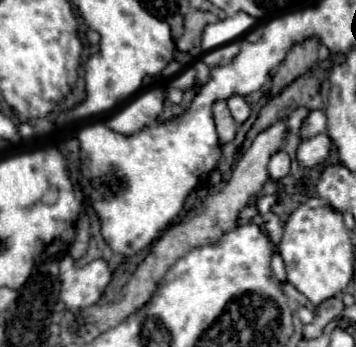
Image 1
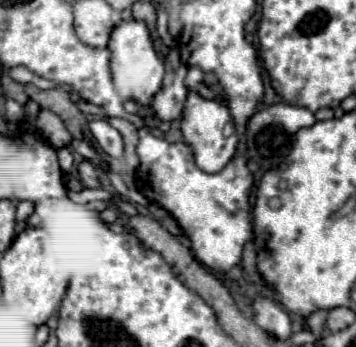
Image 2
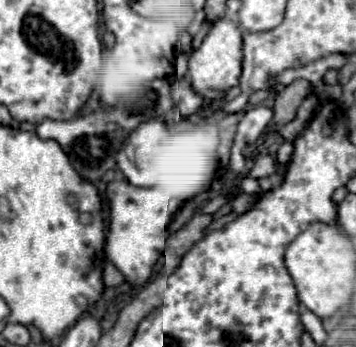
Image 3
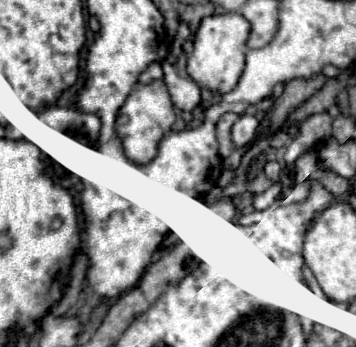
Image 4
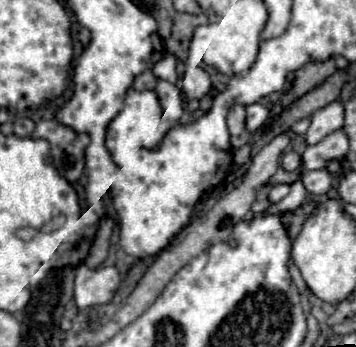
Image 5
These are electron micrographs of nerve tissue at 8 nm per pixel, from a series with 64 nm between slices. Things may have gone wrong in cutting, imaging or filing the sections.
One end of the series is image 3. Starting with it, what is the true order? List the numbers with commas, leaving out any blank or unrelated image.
3, 2, 4, 5, 1

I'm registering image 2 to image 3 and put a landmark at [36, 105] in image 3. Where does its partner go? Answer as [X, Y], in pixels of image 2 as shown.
[318, 92]

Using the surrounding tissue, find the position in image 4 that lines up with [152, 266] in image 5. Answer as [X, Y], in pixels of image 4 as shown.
[118, 305]

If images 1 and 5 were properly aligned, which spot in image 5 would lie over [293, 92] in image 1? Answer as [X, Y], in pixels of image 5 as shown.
[308, 92]

